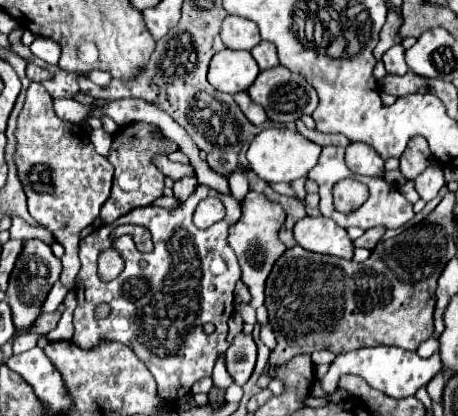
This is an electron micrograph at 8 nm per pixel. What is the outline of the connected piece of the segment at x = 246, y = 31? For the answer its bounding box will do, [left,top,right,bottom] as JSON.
[221,16,261,50]

